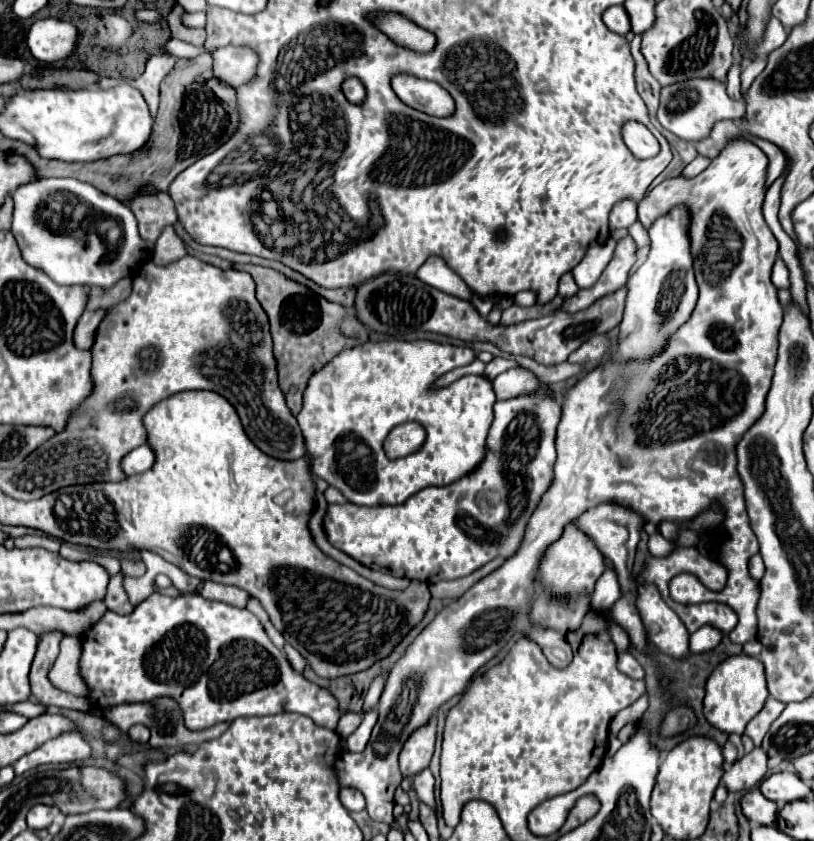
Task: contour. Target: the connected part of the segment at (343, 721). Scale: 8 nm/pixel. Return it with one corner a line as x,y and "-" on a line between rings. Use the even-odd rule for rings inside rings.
345,713
341,716
338,725
337,733
341,738
347,738
354,732
361,723
361,714
359,713

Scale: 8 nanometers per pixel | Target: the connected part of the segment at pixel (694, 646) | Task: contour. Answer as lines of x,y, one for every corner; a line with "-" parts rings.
704,624
698,632
694,632
690,636
690,650
694,654
700,654
702,650
708,652
708,650
712,650
712,648
716,648
720,644
722,636
724,634
718,632
718,628
710,628
710,624

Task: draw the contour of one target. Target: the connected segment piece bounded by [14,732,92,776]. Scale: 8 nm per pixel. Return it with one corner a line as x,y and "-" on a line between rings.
66,732
46,744
42,744
40,748
36,748
34,752
24,754
22,758
18,758
14,762
14,772
16,776
42,766
42,764
66,764
66,762
84,762
92,756
92,748
90,744
82,738
82,734
78,732

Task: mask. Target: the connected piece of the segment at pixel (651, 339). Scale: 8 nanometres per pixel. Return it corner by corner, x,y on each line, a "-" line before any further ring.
686,204
674,206
648,228
652,246
648,260
628,278
626,310
620,322
620,350
614,360
632,360
658,352
664,340
682,326
698,300
698,284
694,278
694,260
690,252
690,214

